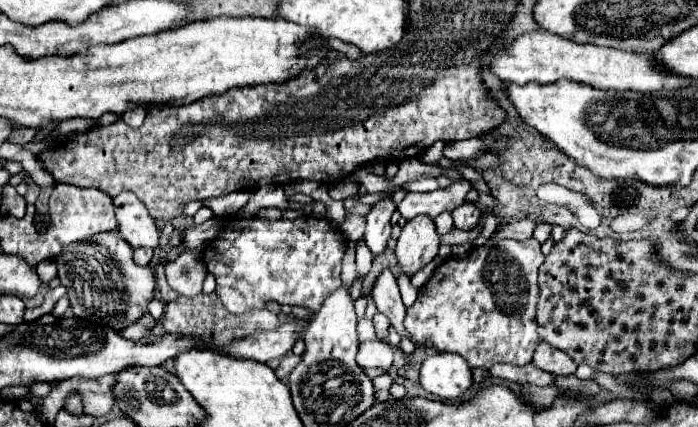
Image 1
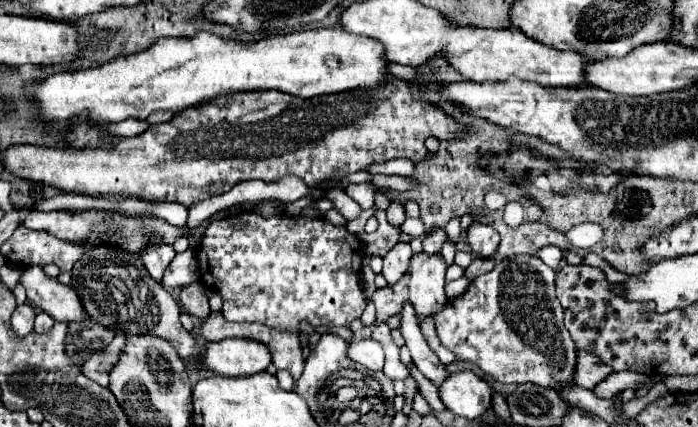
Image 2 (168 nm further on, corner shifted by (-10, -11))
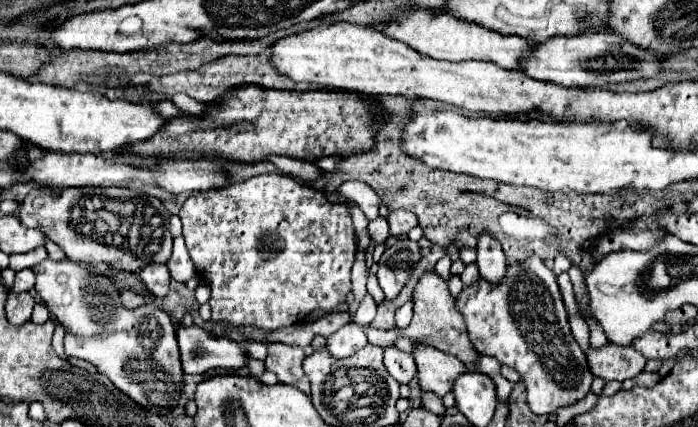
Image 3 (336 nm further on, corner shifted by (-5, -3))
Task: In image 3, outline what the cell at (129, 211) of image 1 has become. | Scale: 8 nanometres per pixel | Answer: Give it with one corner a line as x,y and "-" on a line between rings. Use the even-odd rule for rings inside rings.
149,263
145,265
141,271
139,271
143,283
147,283
147,289
157,297
157,299
163,299
169,291
169,271
167,271
167,265
165,263

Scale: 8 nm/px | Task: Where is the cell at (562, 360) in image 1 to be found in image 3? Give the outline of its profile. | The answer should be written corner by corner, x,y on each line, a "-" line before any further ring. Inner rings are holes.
607,343
605,347
589,347
587,349
587,363
595,377
605,381
625,381
639,375
645,367
645,357
633,347
621,347
615,343

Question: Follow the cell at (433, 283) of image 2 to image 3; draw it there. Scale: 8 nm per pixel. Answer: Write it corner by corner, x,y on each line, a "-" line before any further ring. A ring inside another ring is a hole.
425,271
421,275
421,279
417,281
415,289
413,289
413,321
407,329
393,329
393,331
377,331
371,327
365,327
365,335
369,339
369,343
379,345
379,347
387,347
393,345
395,337
403,335
415,343
423,343
423,345
431,345
439,351
451,353
455,357
459,357
465,367
469,371
473,371
473,361
477,351
471,347
469,337
465,335
465,323
461,323
461,315
457,315
457,311
453,311
453,297
447,289
445,279
441,279
435,271

